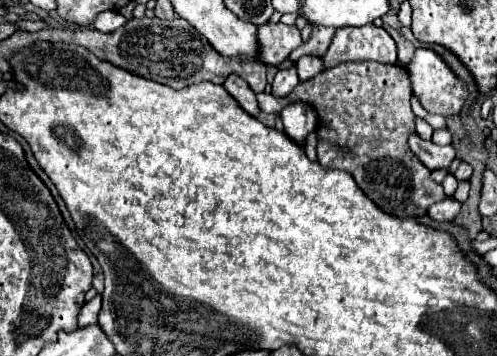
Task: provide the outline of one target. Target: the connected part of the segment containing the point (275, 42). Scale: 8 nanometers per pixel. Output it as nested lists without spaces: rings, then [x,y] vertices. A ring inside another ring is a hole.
[[[267,22],[257,28],[257,42],[259,42],[259,60],[267,66],[281,64],[291,50],[301,46],[301,32],[297,26],[285,26],[285,24],[273,24]]]

